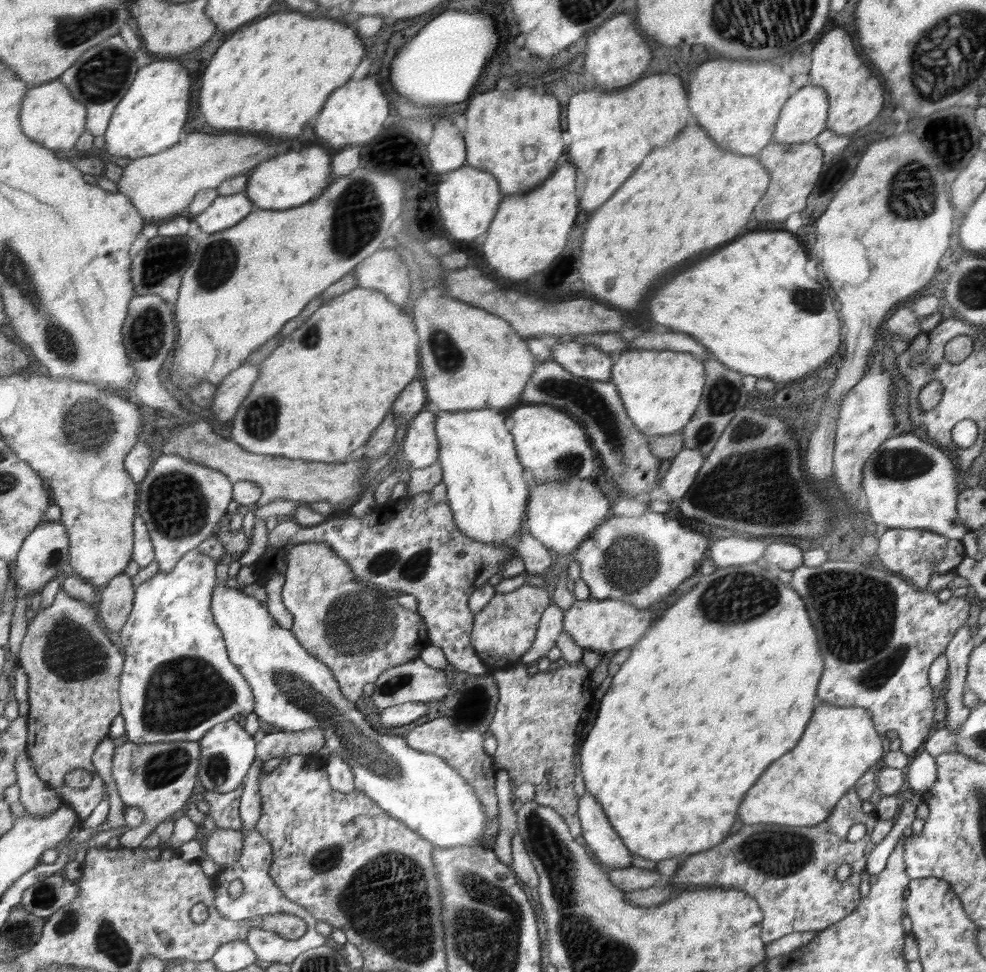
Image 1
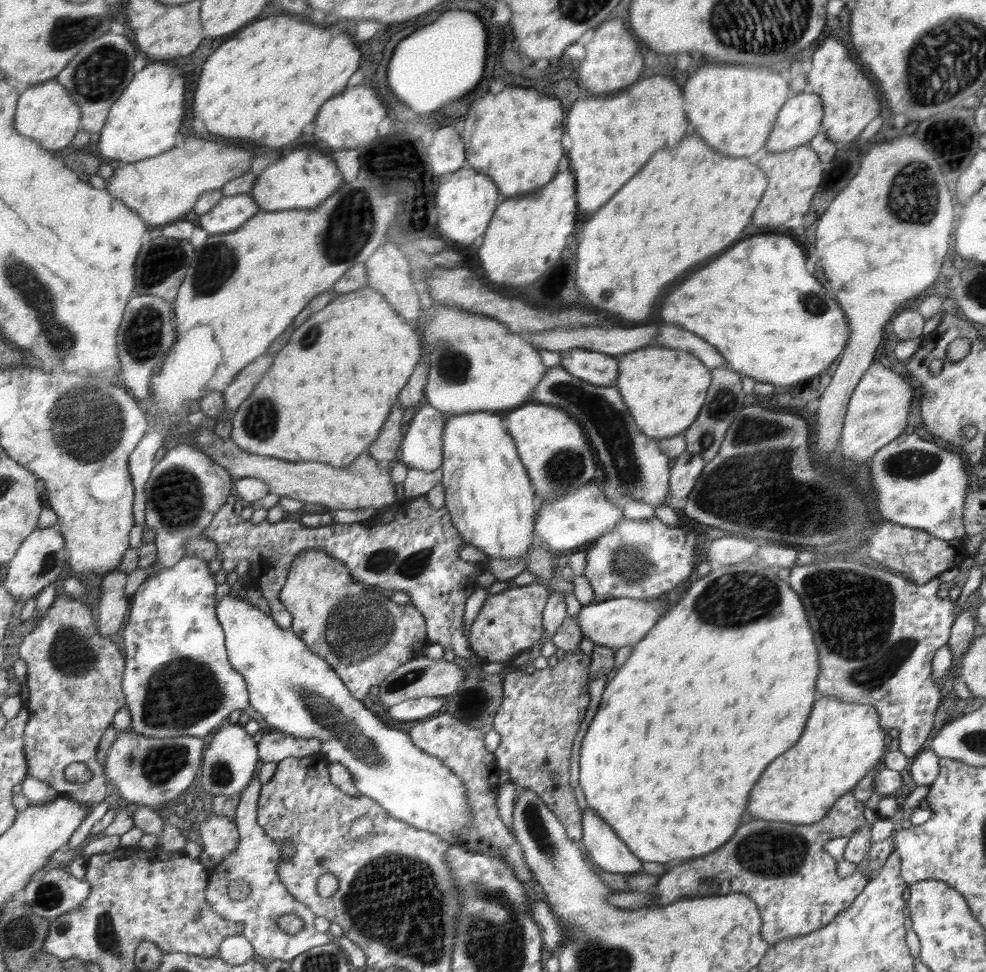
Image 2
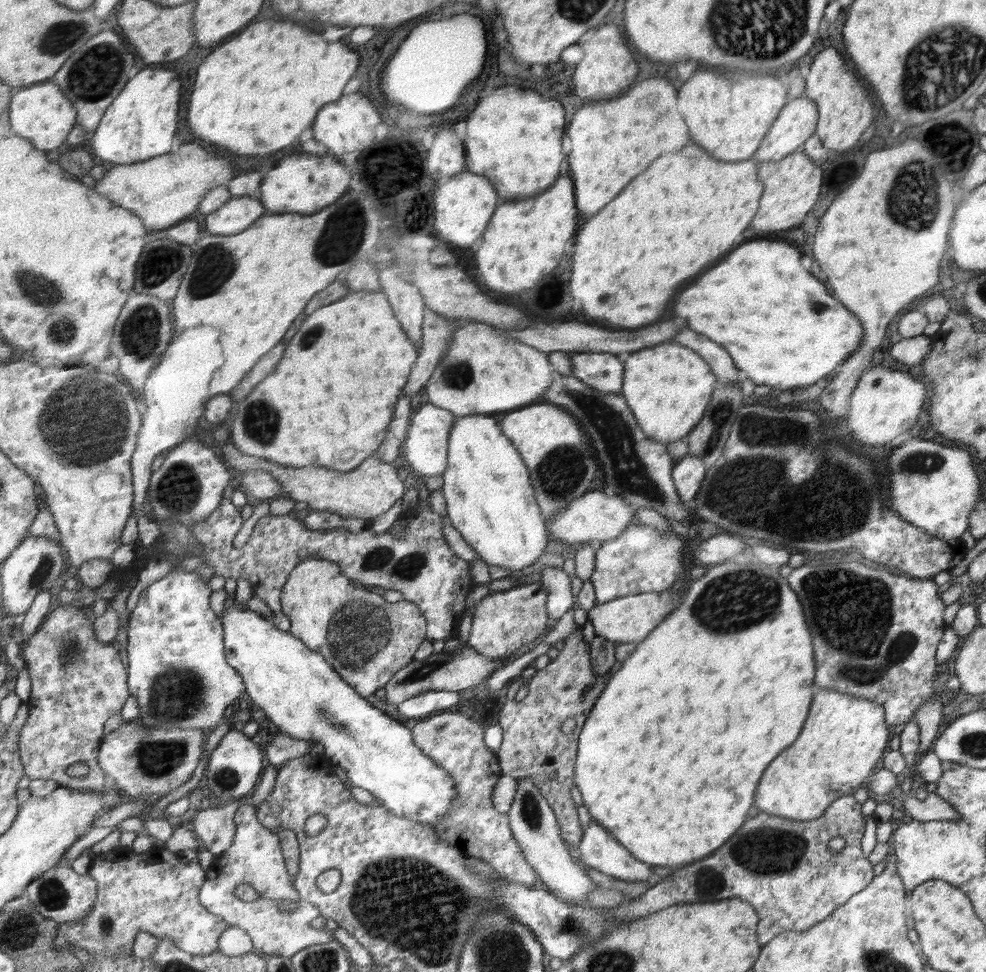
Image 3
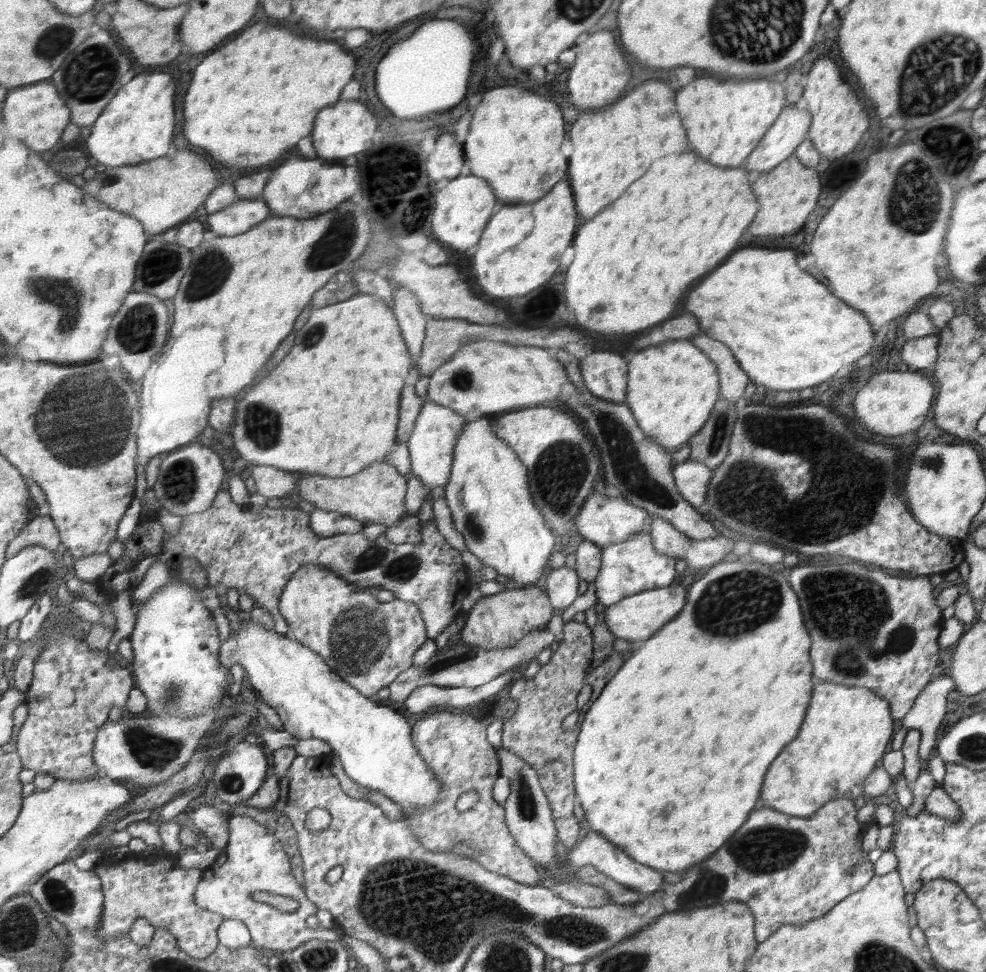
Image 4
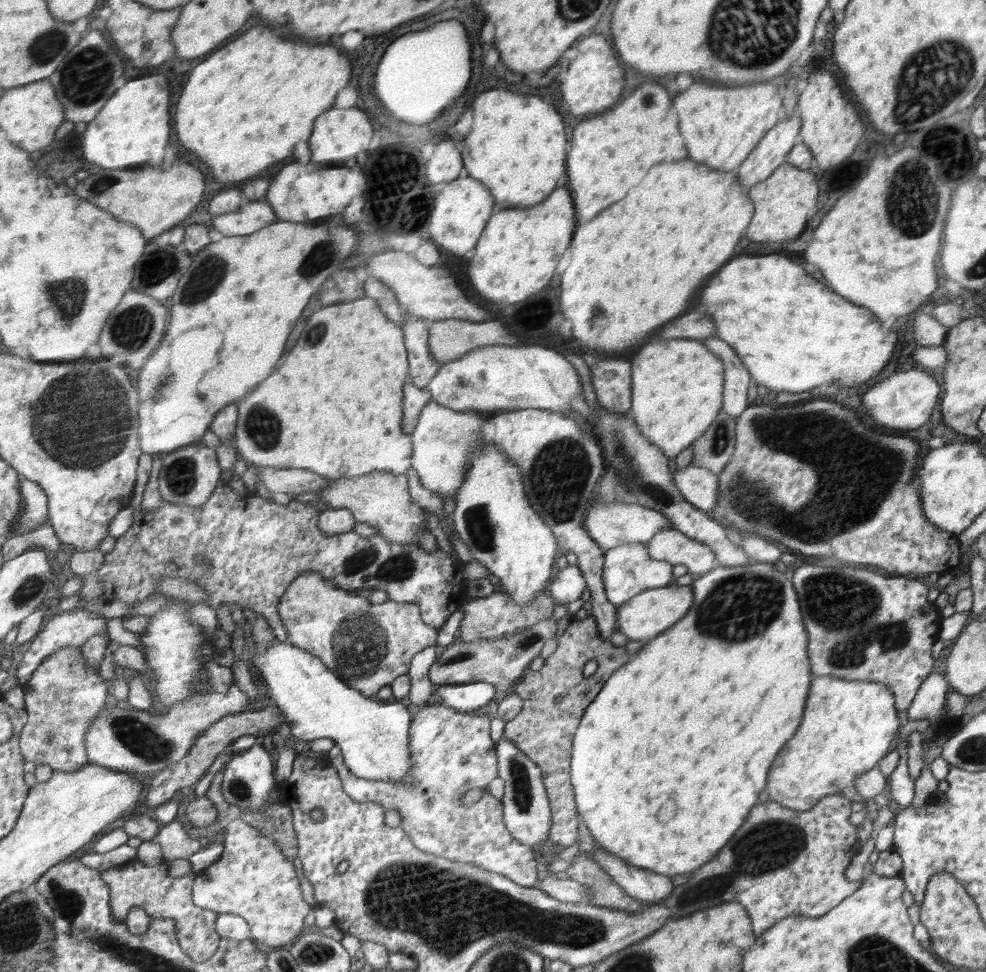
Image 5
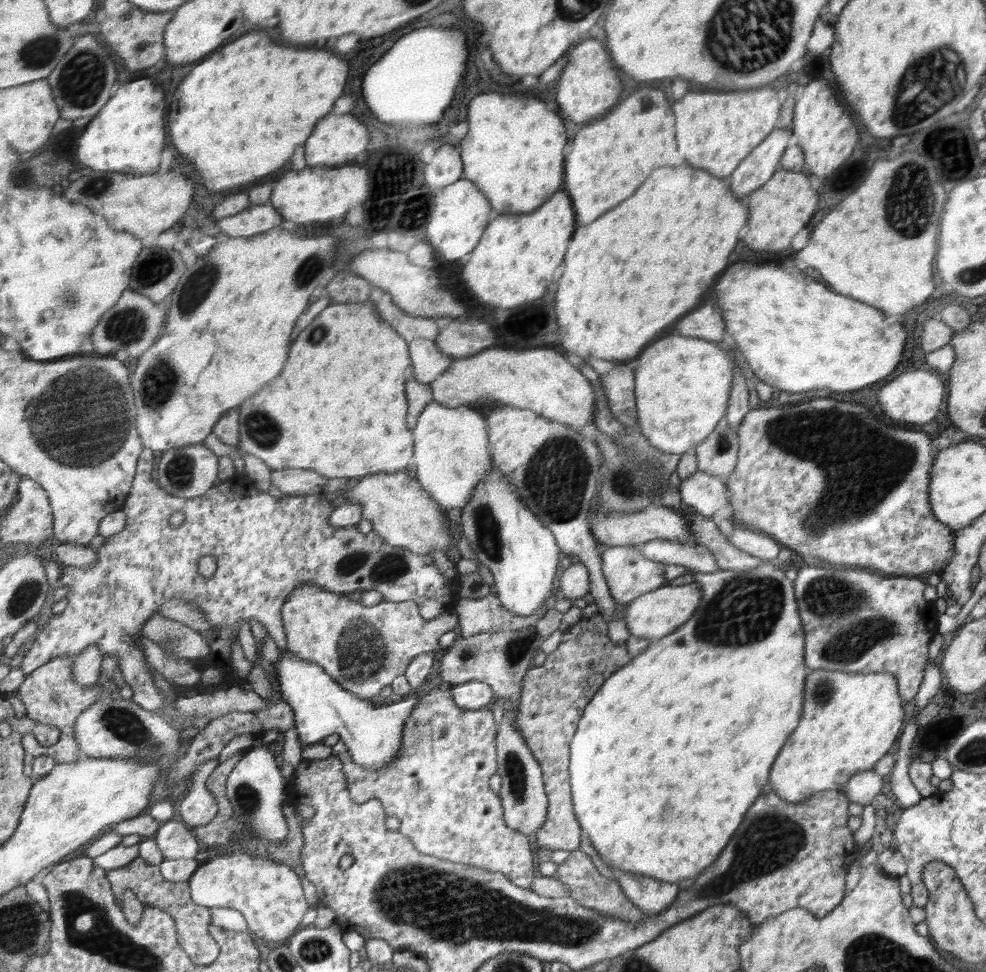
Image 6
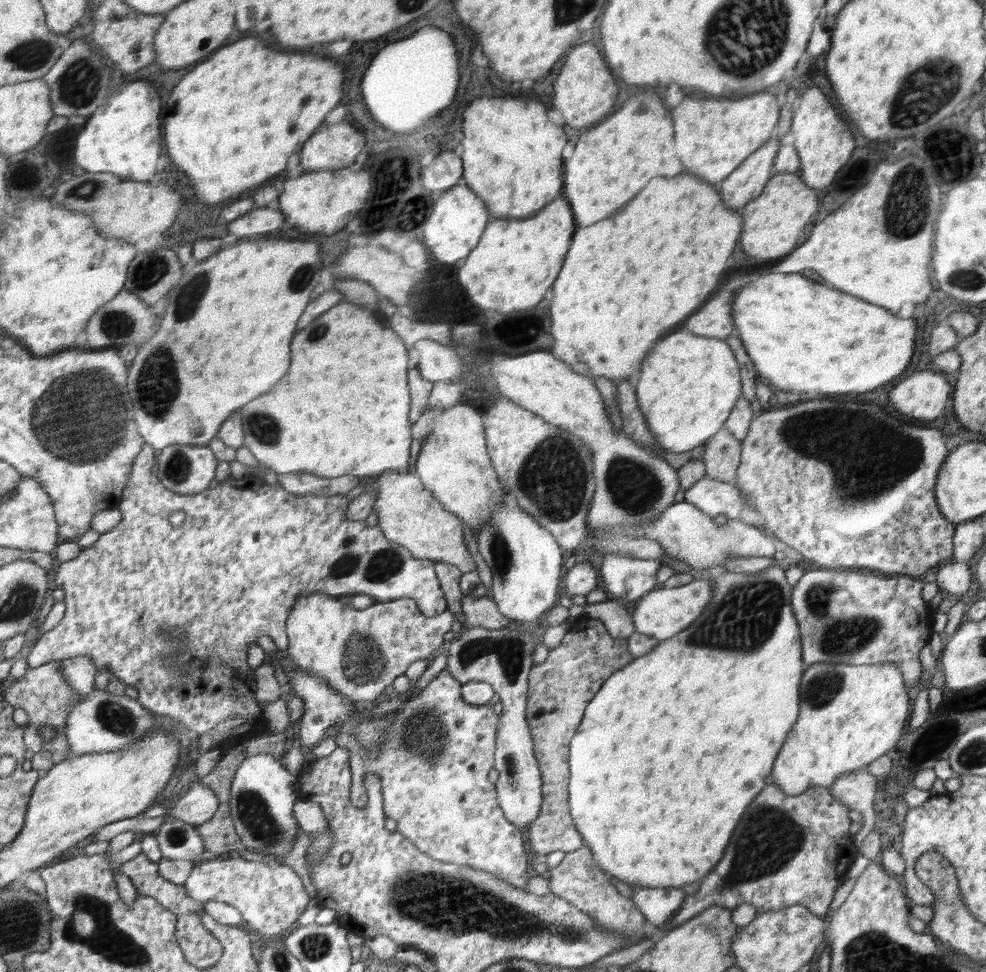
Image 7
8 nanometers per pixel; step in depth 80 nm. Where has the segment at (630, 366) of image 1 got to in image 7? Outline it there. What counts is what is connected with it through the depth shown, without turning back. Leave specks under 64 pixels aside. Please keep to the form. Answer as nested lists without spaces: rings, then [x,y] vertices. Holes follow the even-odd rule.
[[[680,330],[666,336],[666,340],[660,340],[642,360],[640,378],[635,390],[640,411],[644,413],[649,431],[653,433],[657,444],[668,453],[678,454],[703,445],[714,436],[730,416],[734,404],[742,393],[738,370],[740,368],[734,358],[734,352],[722,339],[694,336],[693,332],[690,334],[687,330]]]

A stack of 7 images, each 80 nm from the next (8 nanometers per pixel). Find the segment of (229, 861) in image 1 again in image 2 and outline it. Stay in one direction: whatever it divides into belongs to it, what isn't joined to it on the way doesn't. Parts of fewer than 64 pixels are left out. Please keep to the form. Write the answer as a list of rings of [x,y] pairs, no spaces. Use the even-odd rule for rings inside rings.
[[[210,813],[200,825],[200,840],[203,852],[210,856],[215,865],[220,864],[228,854],[238,847],[240,840],[237,824],[227,816]]]

